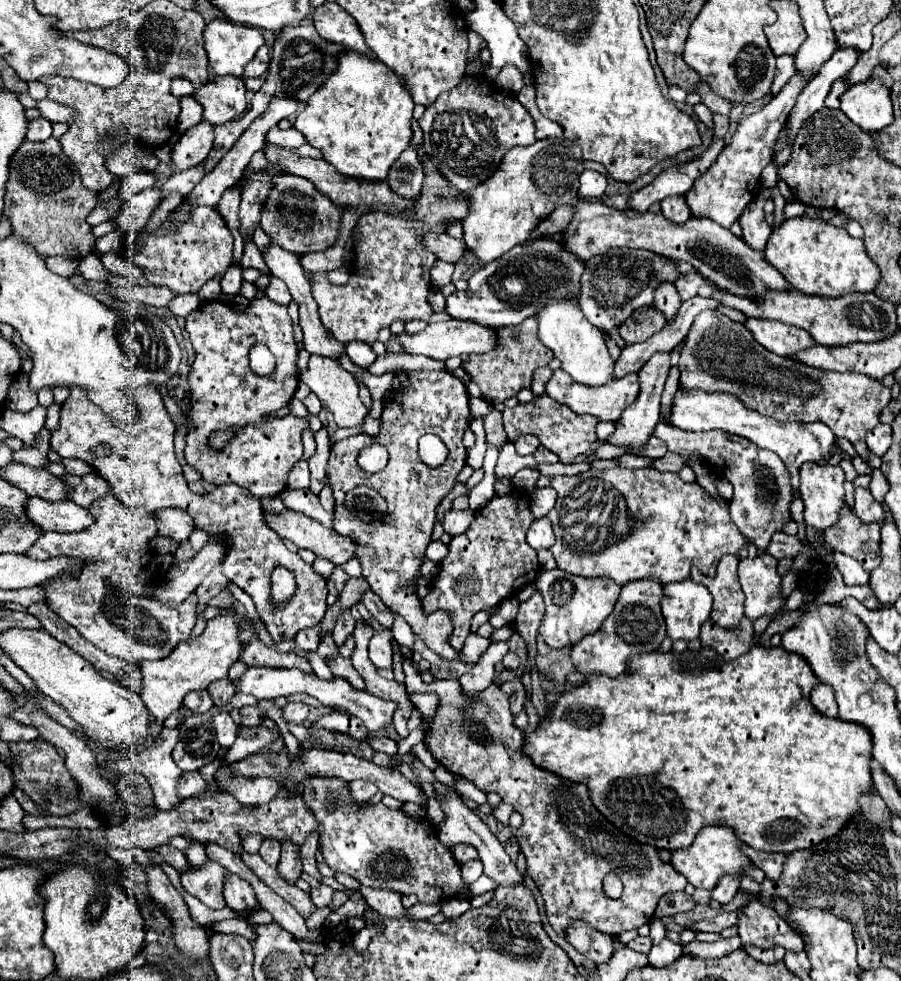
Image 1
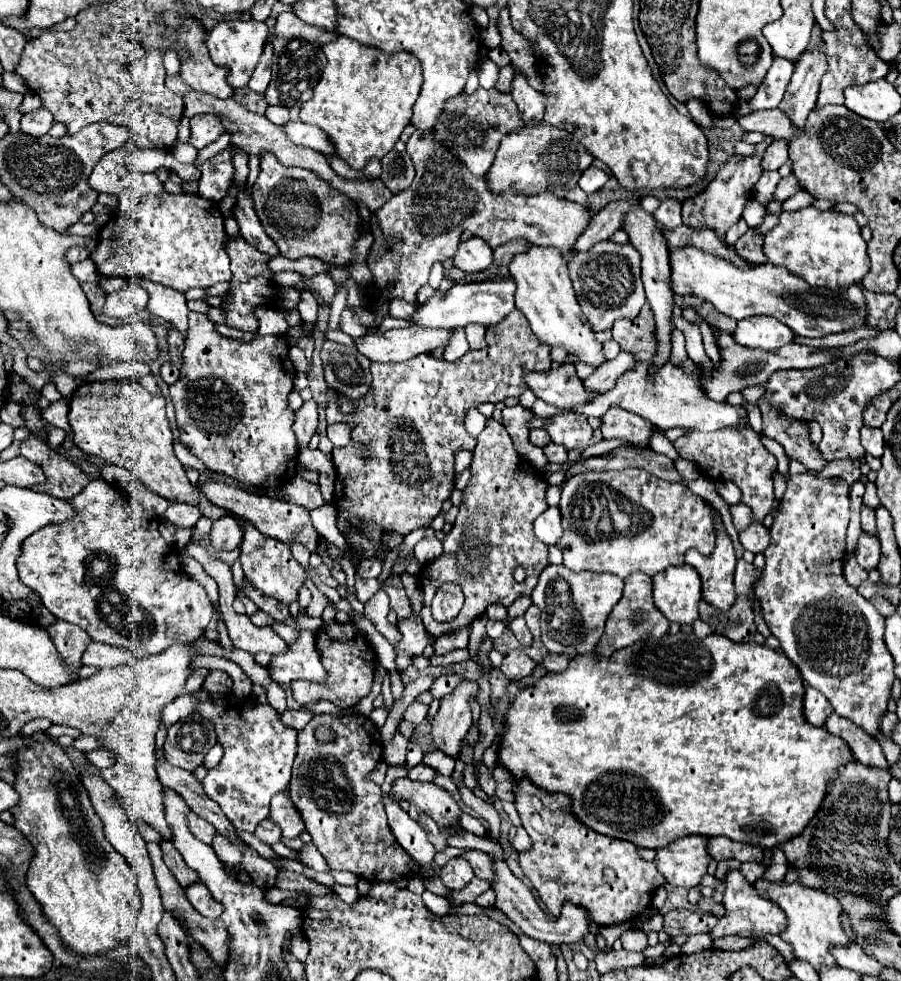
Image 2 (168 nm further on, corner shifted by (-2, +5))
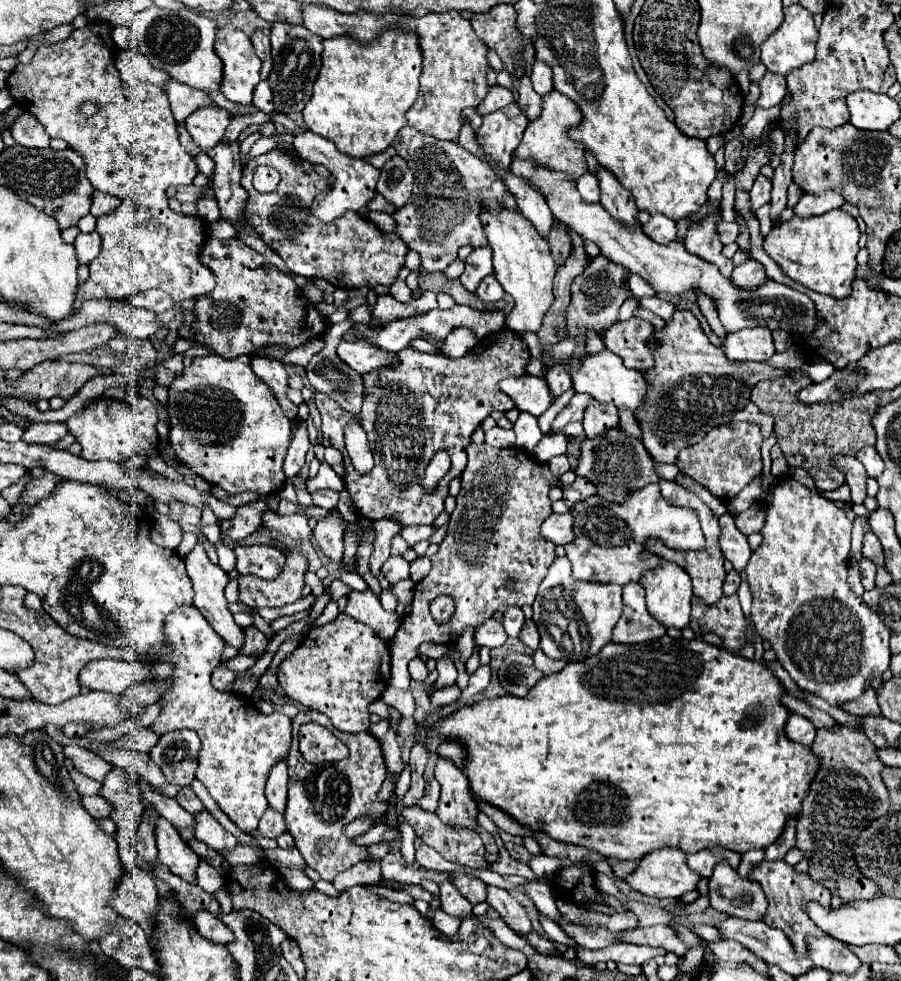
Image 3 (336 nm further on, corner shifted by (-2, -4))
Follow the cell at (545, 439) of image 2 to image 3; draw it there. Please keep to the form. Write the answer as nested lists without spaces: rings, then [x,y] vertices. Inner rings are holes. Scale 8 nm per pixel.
[[[552,434],[552,436],[544,436],[532,450],[534,458],[540,460],[540,462],[548,462],[550,458],[554,456],[560,456],[560,454],[566,454],[566,448],[568,448],[568,436],[566,434]]]

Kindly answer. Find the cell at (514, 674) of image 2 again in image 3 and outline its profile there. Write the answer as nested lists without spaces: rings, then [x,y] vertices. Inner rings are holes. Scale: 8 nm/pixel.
[[[508,654],[498,668],[502,688],[514,696],[524,696],[542,676],[544,674],[534,668],[534,660],[528,654]]]

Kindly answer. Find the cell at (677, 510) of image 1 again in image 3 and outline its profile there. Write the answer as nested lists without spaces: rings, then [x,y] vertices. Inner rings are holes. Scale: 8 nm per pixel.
[[[648,484],[632,492],[622,506],[606,504],[606,500],[592,496],[584,502],[578,502],[572,508],[572,516],[574,516],[574,540],[564,548],[566,558],[572,564],[572,576],[576,580],[612,582],[618,586],[640,580],[644,570],[652,570],[660,562],[658,556],[652,556],[648,560],[640,558],[640,554],[646,550],[644,542],[648,538],[658,538],[666,546],[676,550],[704,548],[704,534],[700,532],[696,512],[690,508],[668,504],[660,496],[660,488],[656,484]]]

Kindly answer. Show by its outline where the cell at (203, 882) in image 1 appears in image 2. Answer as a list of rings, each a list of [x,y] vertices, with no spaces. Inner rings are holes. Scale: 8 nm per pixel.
[[[198,881],[198,883],[188,885],[186,897],[188,897],[188,901],[192,903],[192,907],[194,907],[200,915],[210,917],[210,919],[216,919],[216,917],[222,915],[222,905],[210,895],[210,891],[208,891],[208,887],[204,887],[204,883]]]

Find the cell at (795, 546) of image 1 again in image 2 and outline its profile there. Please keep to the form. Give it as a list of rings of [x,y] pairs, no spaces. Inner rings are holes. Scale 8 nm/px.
[[[754,521],[746,531],[740,533],[740,543],[744,545],[744,549],[748,549],[752,553],[762,553],[770,545],[768,527]]]

